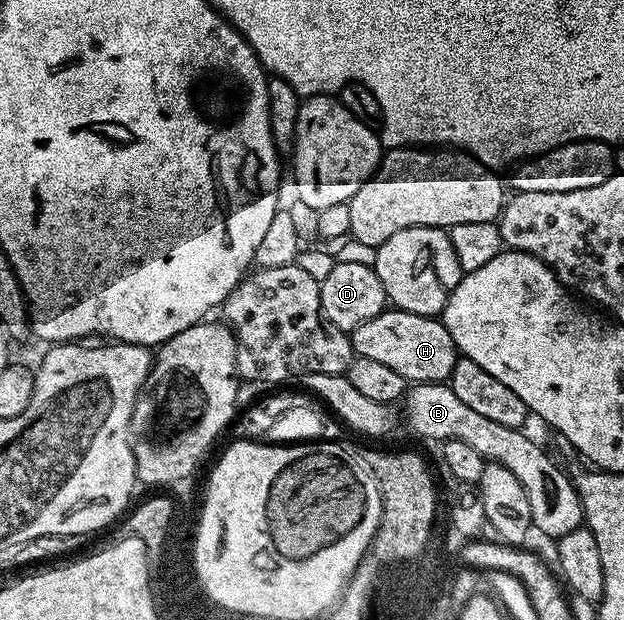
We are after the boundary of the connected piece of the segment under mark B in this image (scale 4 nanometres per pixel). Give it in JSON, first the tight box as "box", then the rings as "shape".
{"box":[404,382,585,540],"shape":[[[419,382],[410,385],[405,391],[404,406],[405,422],[419,437],[434,438],[437,444],[447,440],[464,440],[486,460],[503,464],[503,468],[511,468],[515,480],[519,480],[519,484],[523,484],[523,492],[527,492],[527,504],[531,504],[531,520],[536,533],[556,540],[567,536],[567,532],[582,529],[585,513],[577,489],[573,487],[572,477],[568,473],[565,475],[553,463],[552,456],[535,439],[524,434],[524,429],[504,427],[467,408],[467,404],[455,396],[448,384]]]}

